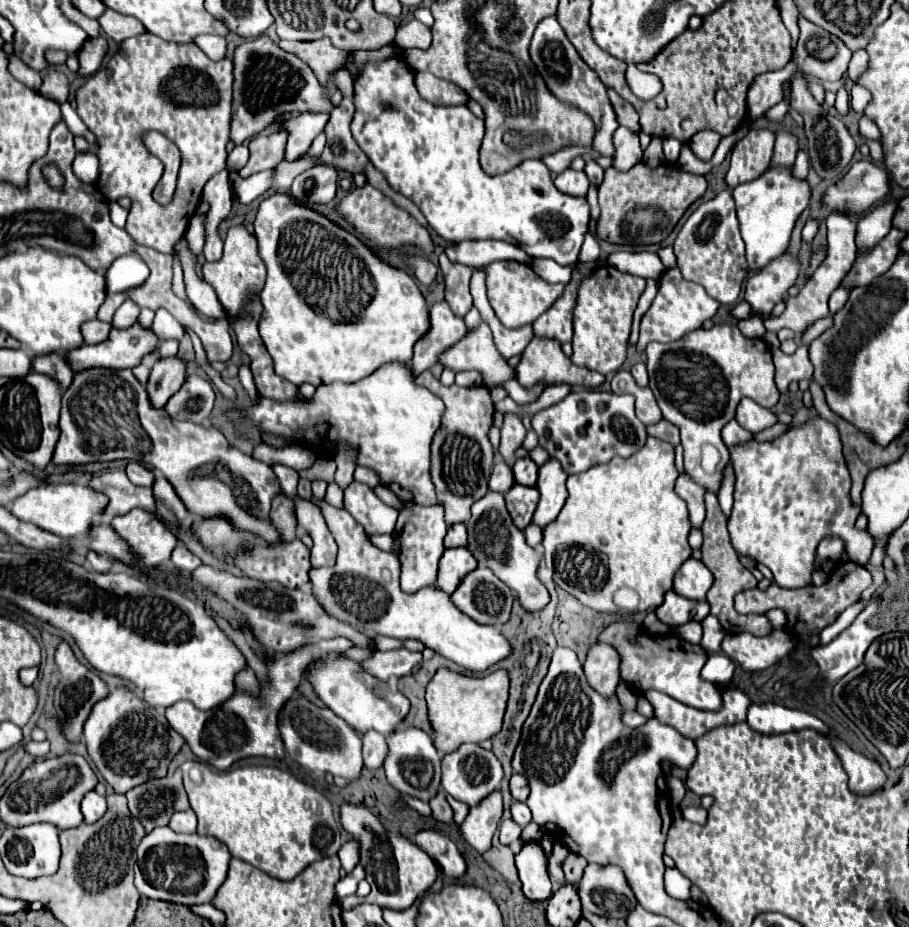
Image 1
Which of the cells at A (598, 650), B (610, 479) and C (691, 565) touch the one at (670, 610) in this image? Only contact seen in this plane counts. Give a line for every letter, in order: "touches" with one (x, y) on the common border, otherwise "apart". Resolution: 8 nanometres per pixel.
A: apart
B: touches (663, 599)
C: touches (687, 598)

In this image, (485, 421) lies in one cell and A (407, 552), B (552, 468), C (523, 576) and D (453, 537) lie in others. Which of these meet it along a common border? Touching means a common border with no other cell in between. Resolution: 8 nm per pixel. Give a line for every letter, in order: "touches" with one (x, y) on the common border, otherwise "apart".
A: touches (444, 515)
B: apart
C: touches (473, 504)
D: touches (456, 524)

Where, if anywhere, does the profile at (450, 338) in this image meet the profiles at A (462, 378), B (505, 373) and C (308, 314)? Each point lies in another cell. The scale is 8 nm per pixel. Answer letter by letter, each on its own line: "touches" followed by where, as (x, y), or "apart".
A: apart
B: touches (451, 347)
C: touches (421, 336)

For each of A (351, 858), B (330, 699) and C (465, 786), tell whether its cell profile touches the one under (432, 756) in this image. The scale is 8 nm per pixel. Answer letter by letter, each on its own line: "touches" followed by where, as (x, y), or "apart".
A: apart
B: touches (392, 731)
C: touches (440, 772)

